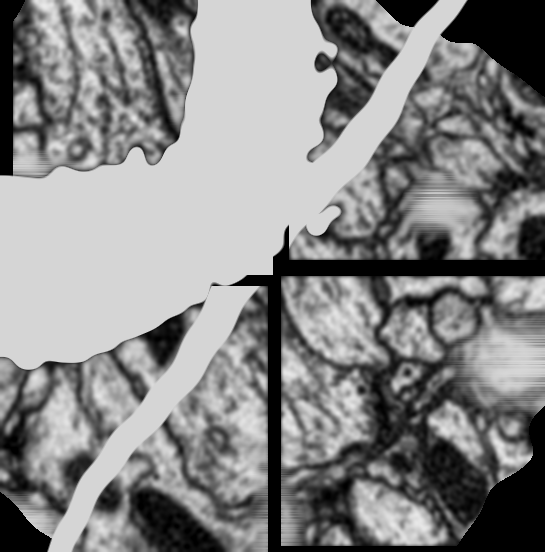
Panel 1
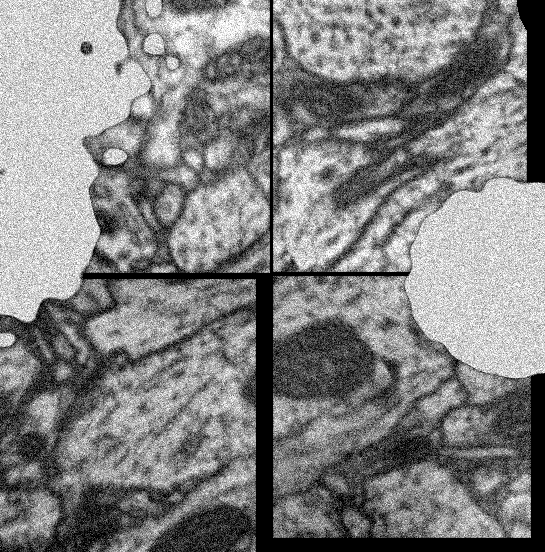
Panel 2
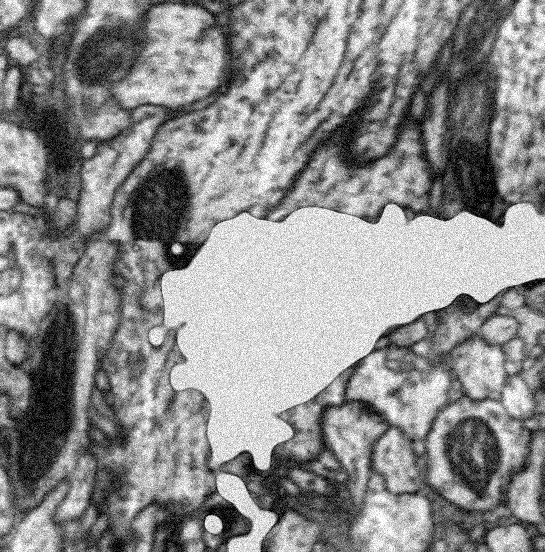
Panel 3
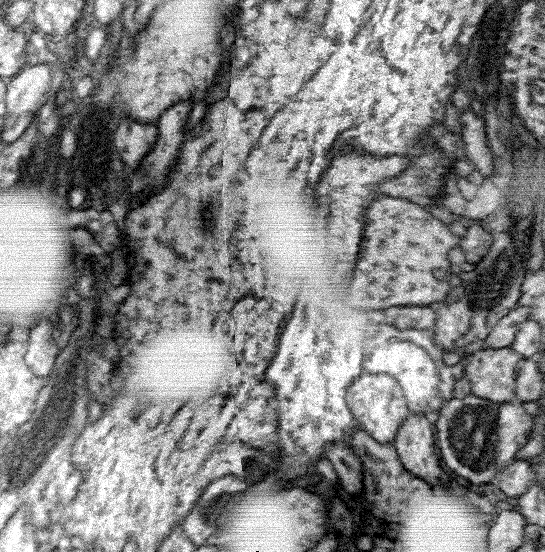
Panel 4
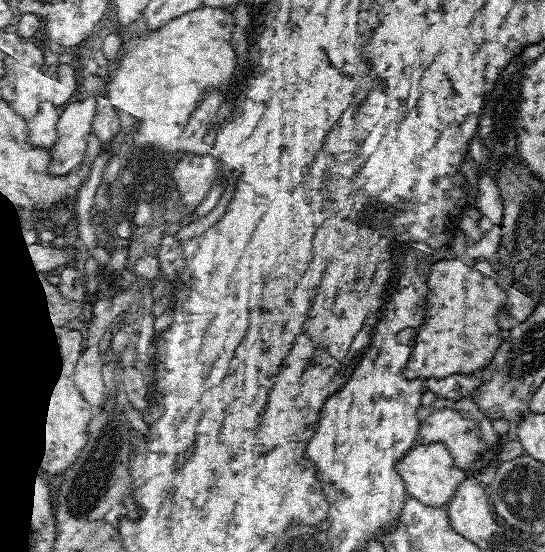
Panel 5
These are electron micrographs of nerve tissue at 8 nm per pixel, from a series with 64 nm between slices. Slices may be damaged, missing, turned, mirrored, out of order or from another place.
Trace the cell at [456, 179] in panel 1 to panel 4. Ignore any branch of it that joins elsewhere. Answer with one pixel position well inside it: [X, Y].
[492, 375]

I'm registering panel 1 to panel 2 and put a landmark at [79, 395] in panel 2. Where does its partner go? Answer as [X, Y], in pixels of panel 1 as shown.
[386, 415]

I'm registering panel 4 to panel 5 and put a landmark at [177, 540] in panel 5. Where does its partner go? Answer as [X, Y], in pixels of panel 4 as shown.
[108, 508]

